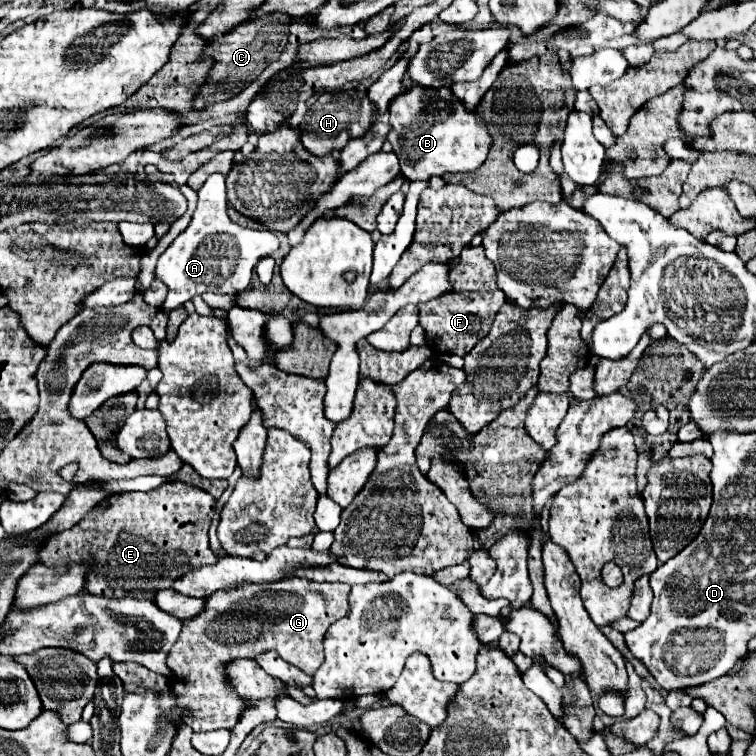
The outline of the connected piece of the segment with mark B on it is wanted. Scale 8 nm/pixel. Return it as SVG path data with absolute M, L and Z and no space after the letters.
M412 88L400 94L390 104L390 126L392 130L386 138L400 160L400 172L408 180L430 180L432 176L444 176L448 172L472 172L482 166L492 146L482 118L478 118L476 112L468 112L450 88Z

